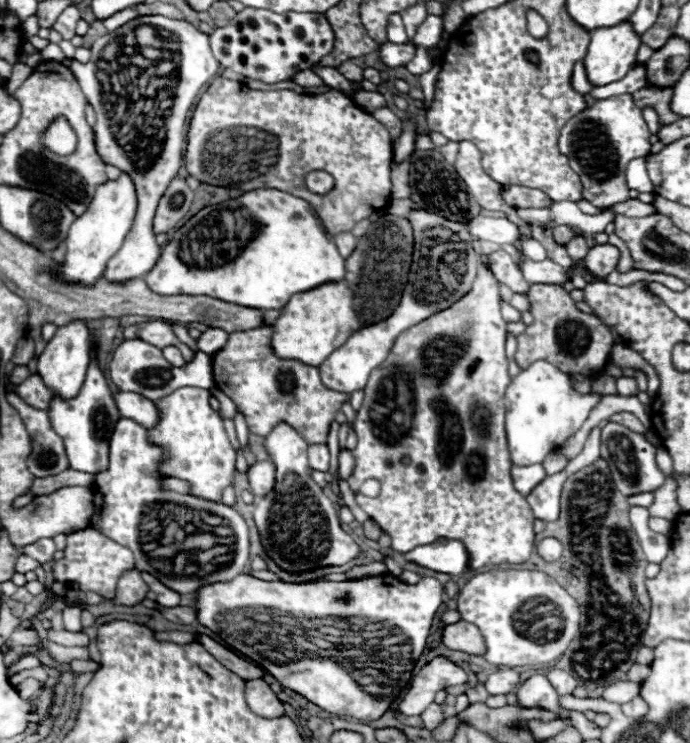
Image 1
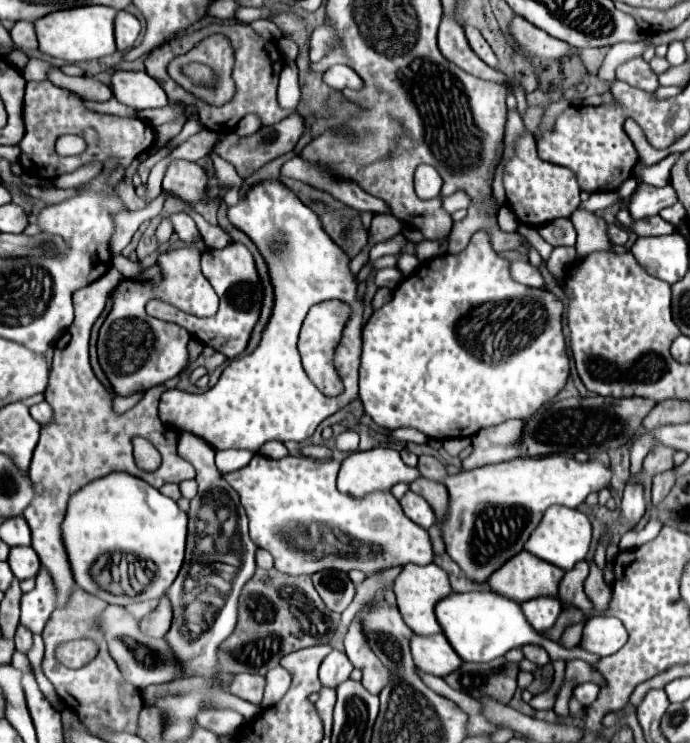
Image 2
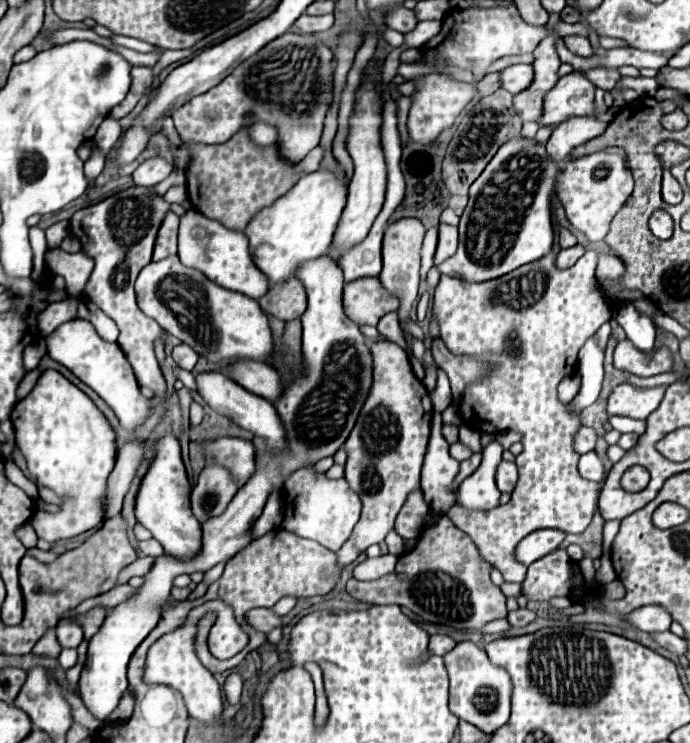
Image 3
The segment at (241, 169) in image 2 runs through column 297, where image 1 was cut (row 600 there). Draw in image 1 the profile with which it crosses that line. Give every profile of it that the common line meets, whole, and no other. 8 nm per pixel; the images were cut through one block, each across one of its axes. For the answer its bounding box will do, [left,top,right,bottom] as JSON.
[114,570,148,606]

